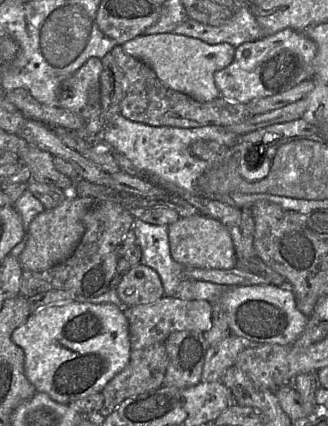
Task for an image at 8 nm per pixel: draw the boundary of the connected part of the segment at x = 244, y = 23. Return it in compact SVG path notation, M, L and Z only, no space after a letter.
M244 6L237 7L230 19L222 25L206 25L189 18L172 33L196 38L208 44L229 43L235 48L264 36L255 16Z

